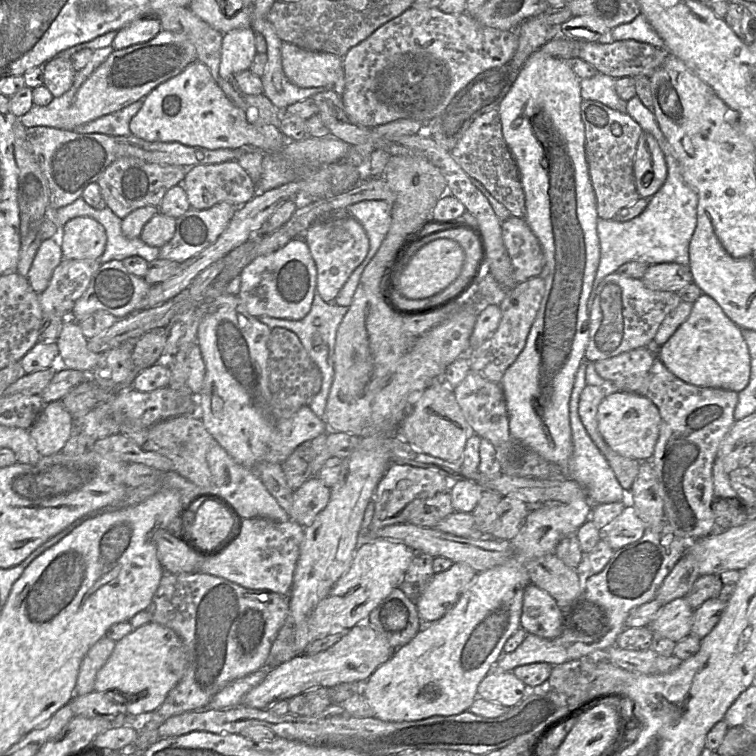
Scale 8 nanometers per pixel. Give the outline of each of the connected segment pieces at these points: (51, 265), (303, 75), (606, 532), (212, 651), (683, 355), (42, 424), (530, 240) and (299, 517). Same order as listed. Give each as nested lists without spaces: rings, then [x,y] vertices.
[[[44,240],[32,262],[27,279],[33,290],[39,295],[46,290],[54,270],[63,259],[61,246],[54,240]]]
[[[282,42],[281,58],[287,79],[302,88],[332,87],[343,69],[343,58],[339,56],[302,49],[288,42]]]
[[[623,501],[626,504],[622,513],[606,524],[601,531],[601,540],[604,540],[613,549],[617,550],[639,540],[648,529],[645,523],[638,517],[634,507],[629,501]]]
[[[165,571],[147,610],[151,622],[172,629],[182,639],[187,652],[187,664],[181,680],[168,693],[162,705],[151,713],[148,721],[135,728],[138,737],[128,750],[140,753],[159,740],[158,729],[167,719],[206,708],[213,696],[225,686],[266,665],[272,644],[289,617],[289,594],[246,589],[225,578],[200,572],[171,574]]]
[[[705,294],[693,303],[687,320],[659,348],[658,356],[670,372],[694,386],[719,388],[738,393],[748,385],[750,380],[750,354],[741,329],[726,316],[713,298]]]
[[[61,400],[46,404],[30,428],[30,435],[41,456],[62,452],[68,439],[75,432],[75,420]]]
[[[511,216],[502,222],[501,229],[516,283],[540,276],[546,266],[545,257],[526,220]]]
[[[312,476],[294,491],[290,520],[303,528],[312,525],[316,516],[327,506],[330,488],[319,478]]]

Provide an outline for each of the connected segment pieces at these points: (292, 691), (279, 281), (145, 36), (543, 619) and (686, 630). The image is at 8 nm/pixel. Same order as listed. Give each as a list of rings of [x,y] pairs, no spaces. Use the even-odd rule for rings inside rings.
[[[357,625],[323,652],[315,655],[301,654],[285,663],[270,667],[266,678],[243,697],[241,705],[264,710],[280,700],[289,700],[313,688],[332,688],[353,682],[364,683],[394,652],[387,639],[371,626]]]
[[[294,238],[278,250],[255,258],[243,268],[237,296],[253,317],[300,320],[311,309],[316,292],[316,277],[317,269],[308,245],[302,238]]]
[[[142,17],[119,30],[113,40],[114,50],[121,50],[129,46],[147,42],[162,31],[158,17]]]
[[[529,583],[523,593],[520,627],[527,633],[552,639],[562,632],[563,616],[556,600]]]
[[[685,598],[674,599],[658,610],[648,627],[654,634],[661,634],[678,642],[691,635],[693,612],[694,609]]]

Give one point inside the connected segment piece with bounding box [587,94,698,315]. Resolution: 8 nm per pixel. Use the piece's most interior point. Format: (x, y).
(662, 232)

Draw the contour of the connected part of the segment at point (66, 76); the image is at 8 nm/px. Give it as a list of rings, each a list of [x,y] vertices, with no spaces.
[[[55,57],[43,65],[43,85],[60,97],[73,85],[75,74],[70,58]]]

